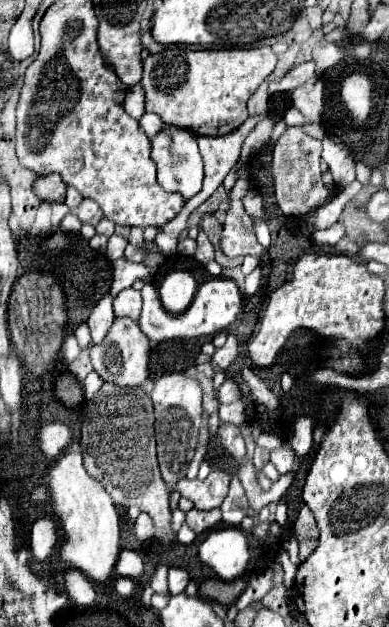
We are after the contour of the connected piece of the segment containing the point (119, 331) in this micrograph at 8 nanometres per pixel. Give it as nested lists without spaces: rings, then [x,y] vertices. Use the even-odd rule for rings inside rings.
[[[125,317],[115,319],[113,325],[109,327],[105,339],[99,345],[89,347],[89,357],[91,357],[93,369],[101,375],[103,381],[115,383],[119,387],[139,387],[147,381],[149,353],[151,353],[149,339],[145,337],[145,333],[139,329],[139,325],[135,321],[129,321]]]

